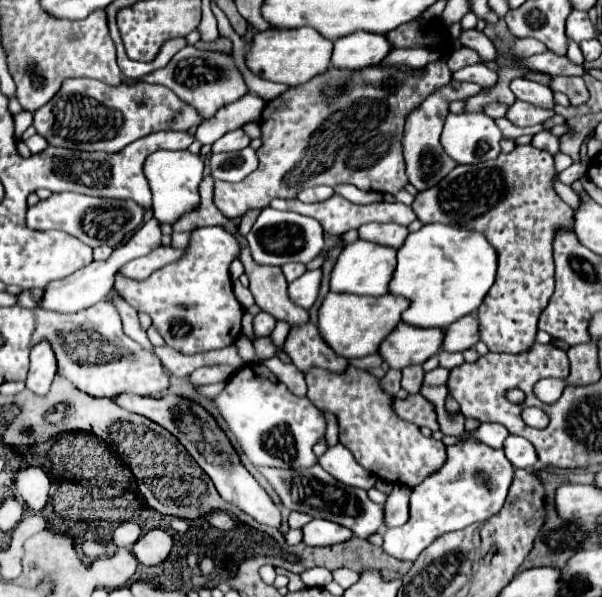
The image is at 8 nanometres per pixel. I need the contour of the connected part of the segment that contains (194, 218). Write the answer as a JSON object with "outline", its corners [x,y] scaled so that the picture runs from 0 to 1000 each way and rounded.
{"outline":[[[350,295],[337,298],[334,305],[334,348],[324,355],[311,355],[304,358],[294,372],[287,372],[287,389],[307,389],[307,385],[321,385],[321,382],[337,382],[337,379],[374,379],[377,385],[387,385],[387,392],[397,395],[394,382],[387,379],[387,372],[380,365],[374,365],[350,338]]]}

